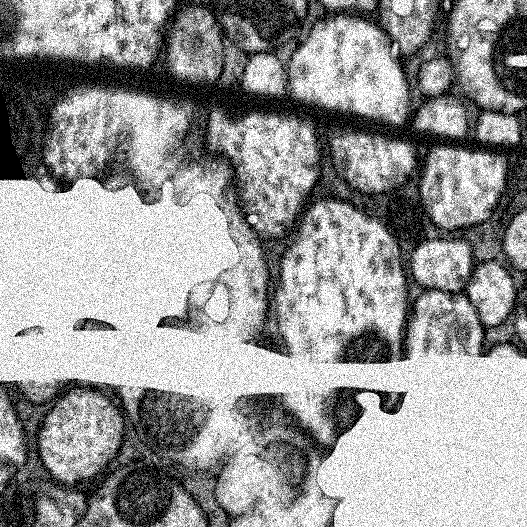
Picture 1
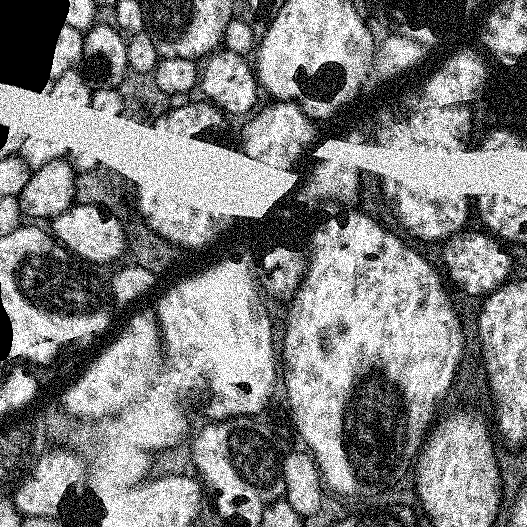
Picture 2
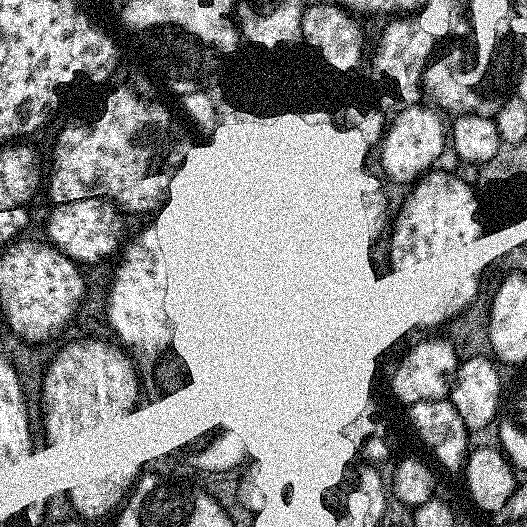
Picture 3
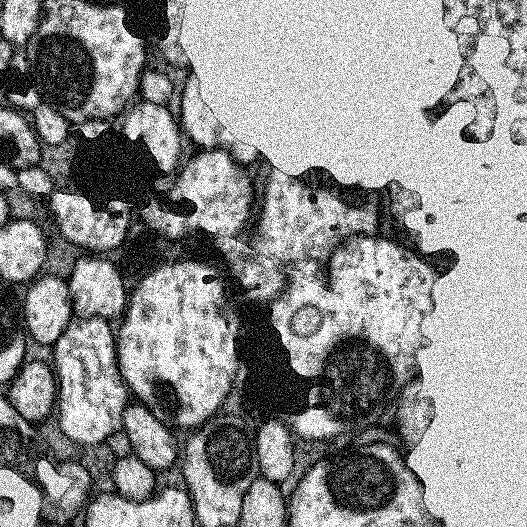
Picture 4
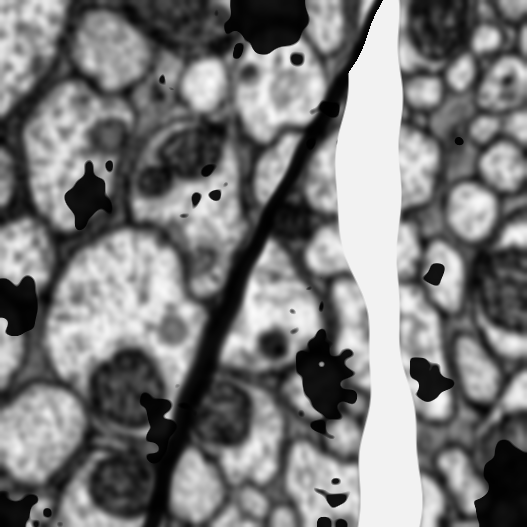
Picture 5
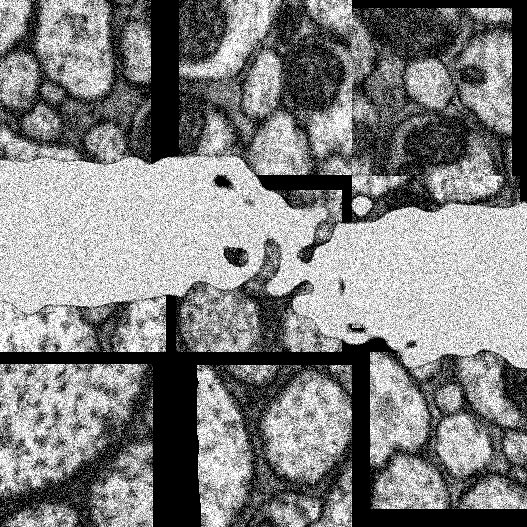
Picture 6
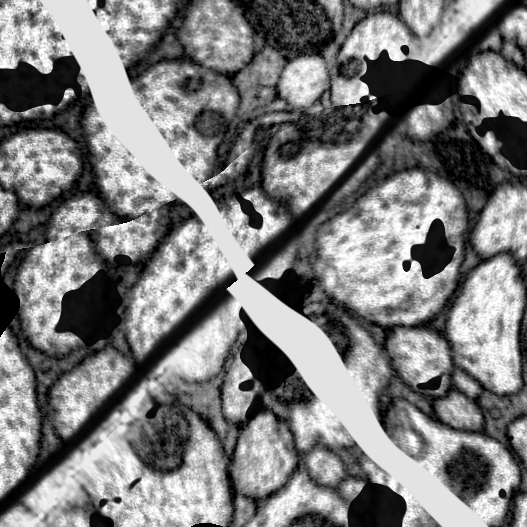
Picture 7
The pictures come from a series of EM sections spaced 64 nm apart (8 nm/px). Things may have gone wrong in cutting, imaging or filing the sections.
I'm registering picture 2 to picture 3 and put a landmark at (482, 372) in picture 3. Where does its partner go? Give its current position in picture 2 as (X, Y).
(138, 279)

